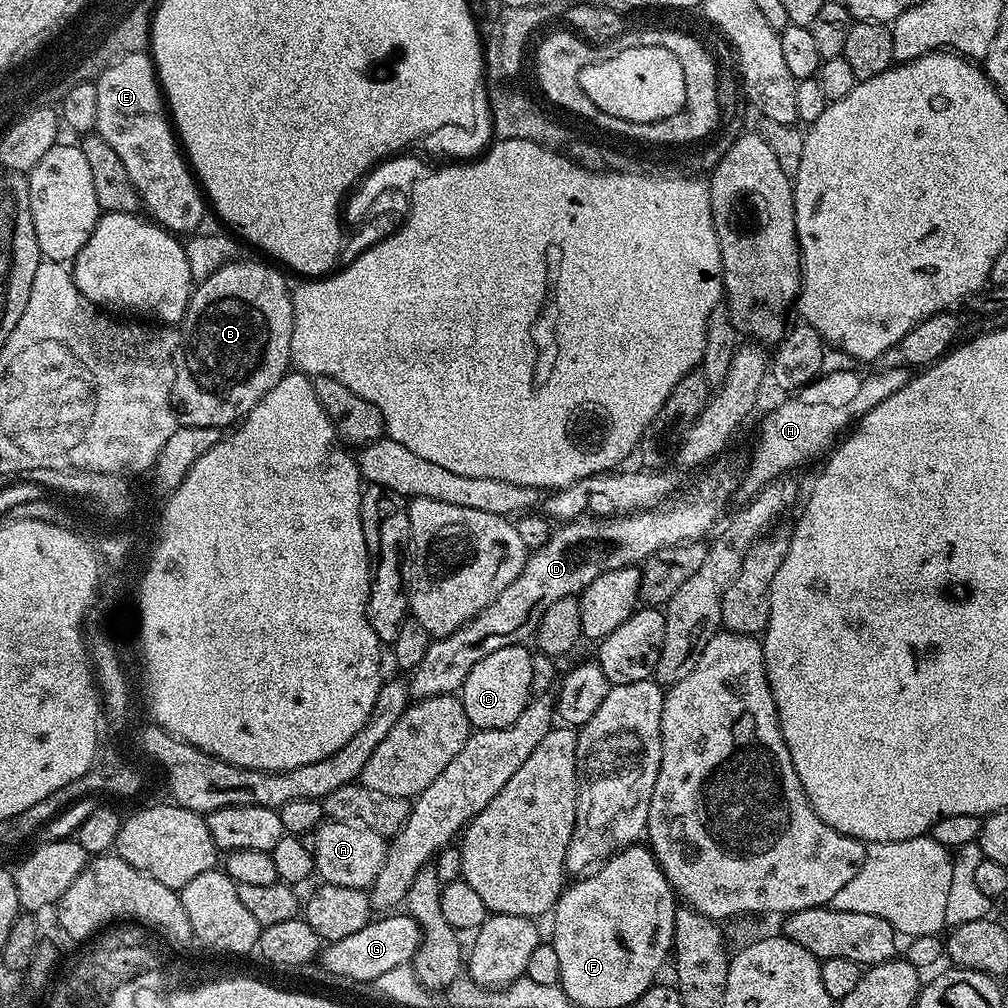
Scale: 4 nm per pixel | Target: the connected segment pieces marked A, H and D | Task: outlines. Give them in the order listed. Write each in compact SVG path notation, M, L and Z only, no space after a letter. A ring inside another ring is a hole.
M328 820L315 831L312 863L314 872L326 884L371 889L379 871L386 862L389 841L374 830L361 824L347 824L341 820Z
M904 366L884 368L880 372L870 373L869 376L863 376L858 371L817 376L811 384L801 388L798 394L784 398L761 422L756 445L752 448L752 457L748 460L748 473L744 476L744 488L748 494L759 492L773 480L787 477L795 468L800 468L811 460L819 461L837 443L838 437L849 425L859 421L874 406L878 406L878 402L886 402L890 394L898 394L898 390L902 390L902 386L906 386L910 379L909 369Z
M712 472L682 492L671 502L646 512L611 518L581 518L561 523L548 541L529 555L522 574L518 574L518 578L514 578L514 582L510 582L510 586L506 586L506 590L502 590L502 594L498 594L490 606L486 606L469 624L463 624L449 636L433 639L422 662L418 662L411 673L413 697L419 701L459 693L460 687L466 682L466 674L470 674L470 670L474 670L474 666L478 666L486 654L494 654L494 650L502 650L502 646L531 641L546 609L558 602L558 598L583 592L590 582L594 582L594 578L610 570L639 565L666 546L703 541L704 535L716 523L721 523L720 515L732 492L732 480L724 472Z

